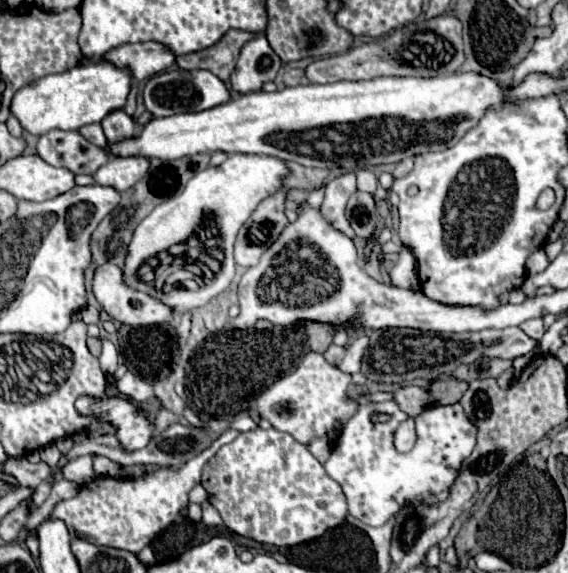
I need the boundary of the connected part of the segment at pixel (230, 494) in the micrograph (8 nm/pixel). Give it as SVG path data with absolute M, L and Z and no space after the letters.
M273 428L241 432L231 444L221 446L217 456L205 466L205 490L209 492L209 502L219 510L231 532L261 544L295 546L319 538L323 532L339 526L347 516L347 500L341 486L327 476L307 446L299 444L291 434Z

